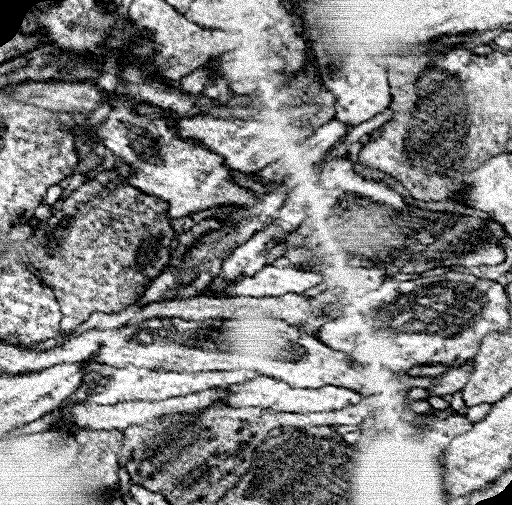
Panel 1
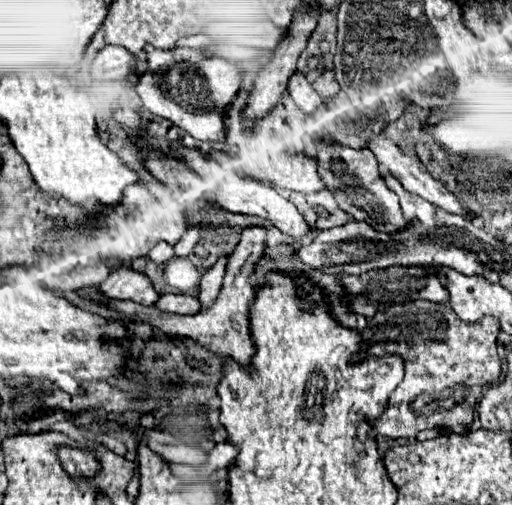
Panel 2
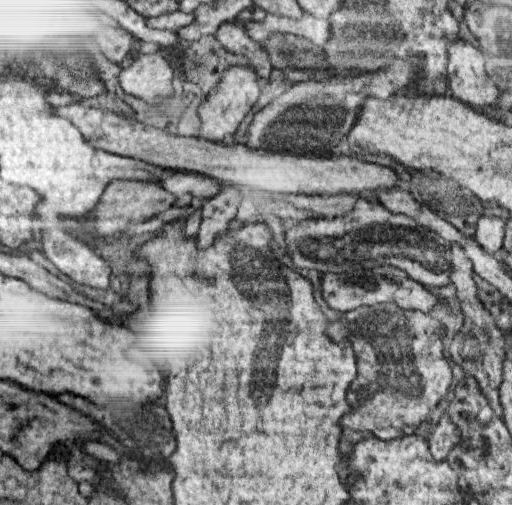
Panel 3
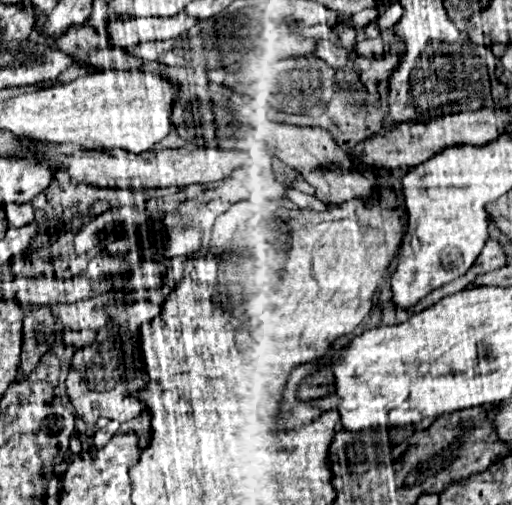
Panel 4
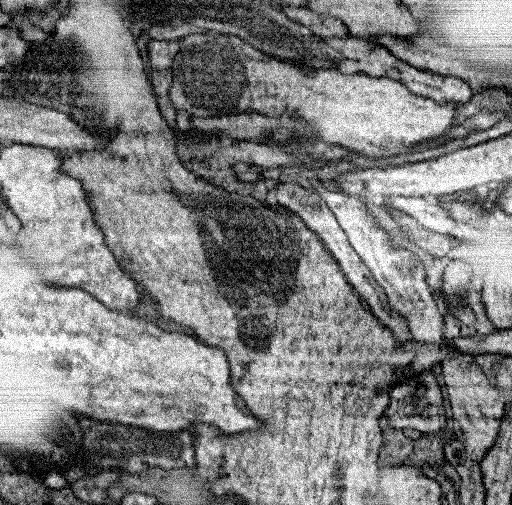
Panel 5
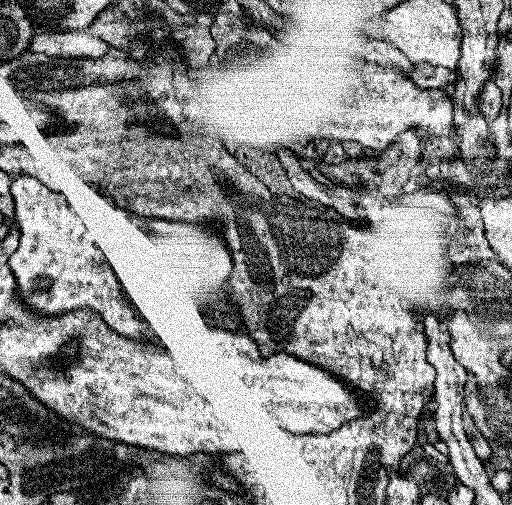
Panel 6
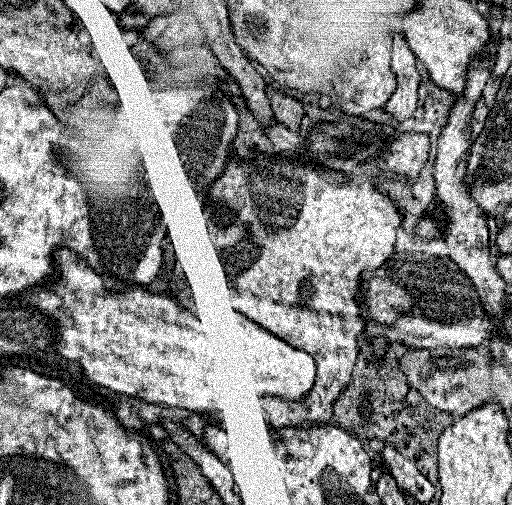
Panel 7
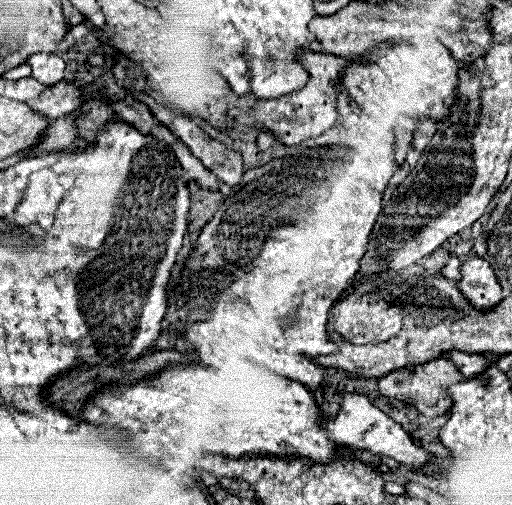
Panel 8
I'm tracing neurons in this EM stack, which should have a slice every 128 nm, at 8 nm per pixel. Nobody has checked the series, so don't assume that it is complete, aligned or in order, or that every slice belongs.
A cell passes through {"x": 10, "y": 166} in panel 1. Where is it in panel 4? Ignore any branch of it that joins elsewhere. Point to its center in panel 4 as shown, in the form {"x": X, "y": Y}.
{"x": 95, "y": 492}

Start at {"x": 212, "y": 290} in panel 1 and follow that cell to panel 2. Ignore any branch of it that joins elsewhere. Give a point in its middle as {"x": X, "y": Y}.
{"x": 236, "y": 195}

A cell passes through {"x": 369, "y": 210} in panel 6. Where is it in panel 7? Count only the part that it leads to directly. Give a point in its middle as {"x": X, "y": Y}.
{"x": 402, "y": 105}

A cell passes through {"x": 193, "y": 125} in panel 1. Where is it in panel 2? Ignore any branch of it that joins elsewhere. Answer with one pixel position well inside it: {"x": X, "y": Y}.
{"x": 225, "y": 329}

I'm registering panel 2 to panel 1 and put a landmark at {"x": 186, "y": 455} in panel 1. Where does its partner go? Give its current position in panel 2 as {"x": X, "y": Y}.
{"x": 481, "y": 152}

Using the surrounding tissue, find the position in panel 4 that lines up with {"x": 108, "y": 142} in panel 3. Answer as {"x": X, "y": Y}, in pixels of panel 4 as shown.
{"x": 403, "y": 152}

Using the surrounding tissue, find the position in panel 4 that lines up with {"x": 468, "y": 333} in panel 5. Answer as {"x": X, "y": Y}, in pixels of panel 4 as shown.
{"x": 43, "y": 323}

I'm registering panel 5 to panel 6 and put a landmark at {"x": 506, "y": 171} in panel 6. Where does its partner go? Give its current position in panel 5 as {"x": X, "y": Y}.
{"x": 469, "y": 168}

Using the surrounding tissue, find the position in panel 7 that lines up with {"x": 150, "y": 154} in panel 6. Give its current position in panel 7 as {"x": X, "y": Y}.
{"x": 100, "y": 101}

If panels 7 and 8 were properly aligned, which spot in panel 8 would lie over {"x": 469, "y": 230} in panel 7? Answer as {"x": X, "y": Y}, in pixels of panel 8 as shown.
{"x": 435, "y": 236}

